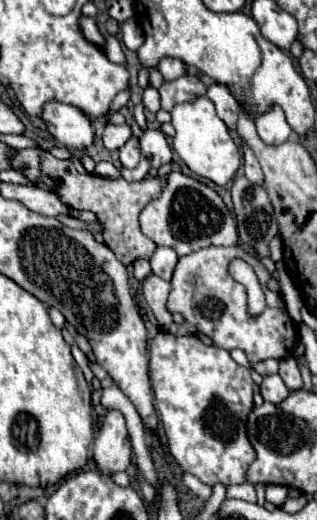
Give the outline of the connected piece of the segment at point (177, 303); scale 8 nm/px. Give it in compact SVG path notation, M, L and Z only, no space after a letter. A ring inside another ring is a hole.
M207 247L197 253L185 255L177 261L177 267L171 277L171 293L167 299L167 309L171 313L181 313L185 321L193 323L201 333L209 335L213 343L221 349L243 349L249 363L257 363L261 359L283 359L293 353L293 347L299 339L299 329L293 323L291 329L291 317L285 309L281 293L273 293L267 287L269 281L267 269L261 265L254 255L243 251L241 247ZM233 259L243 259L250 264L263 288L267 307L261 315L251 315L247 311L247 291L241 283L237 283L229 275L229 263ZM289 343L289 349L287 349Z

